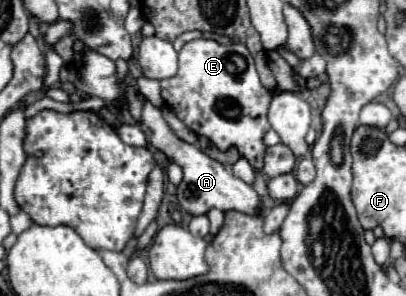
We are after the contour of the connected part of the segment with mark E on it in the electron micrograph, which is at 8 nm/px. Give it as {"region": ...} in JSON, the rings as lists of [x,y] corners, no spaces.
{"region":[[[205,38],[185,44],[179,52],[177,74],[161,80],[161,96],[189,130],[209,138],[209,142],[221,152],[235,146],[239,156],[245,158],[255,172],[263,172],[263,158],[267,150],[263,136],[271,128],[267,110],[273,94],[263,88],[253,56],[245,44],[233,42],[223,46]]]}

